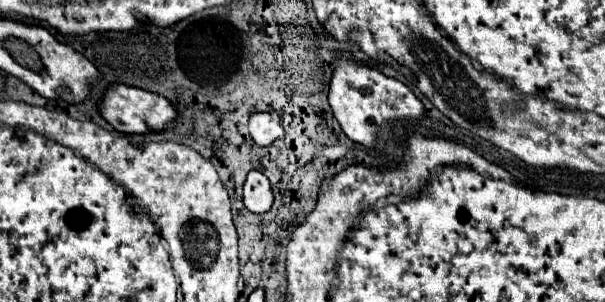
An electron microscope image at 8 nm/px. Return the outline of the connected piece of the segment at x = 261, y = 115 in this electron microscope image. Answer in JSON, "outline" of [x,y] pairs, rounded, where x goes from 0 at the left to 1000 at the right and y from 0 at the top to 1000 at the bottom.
{"outline":[[[423,371],[410,397],[413,450],[423,477],[443,483],[456,457],[469,457],[469,424],[463,417],[463,391],[450,371]]]}

